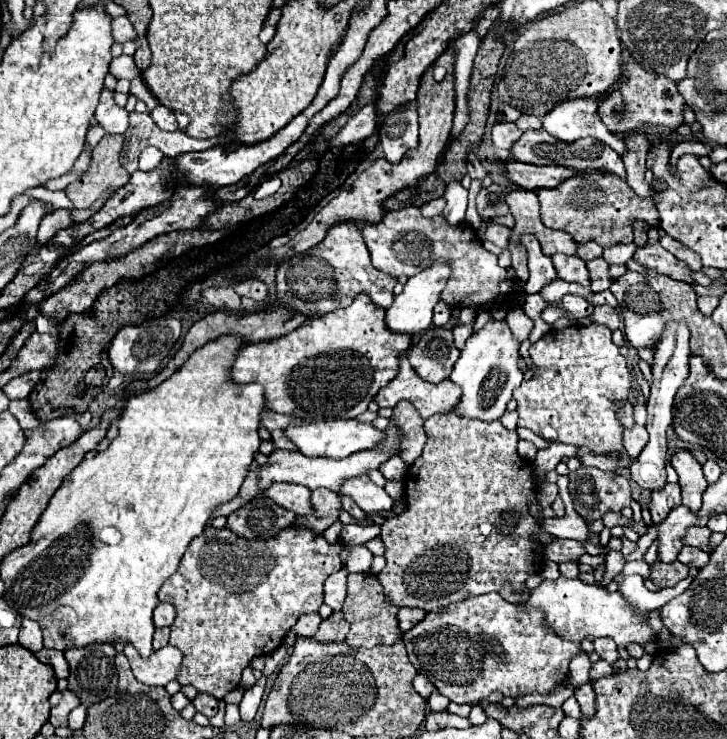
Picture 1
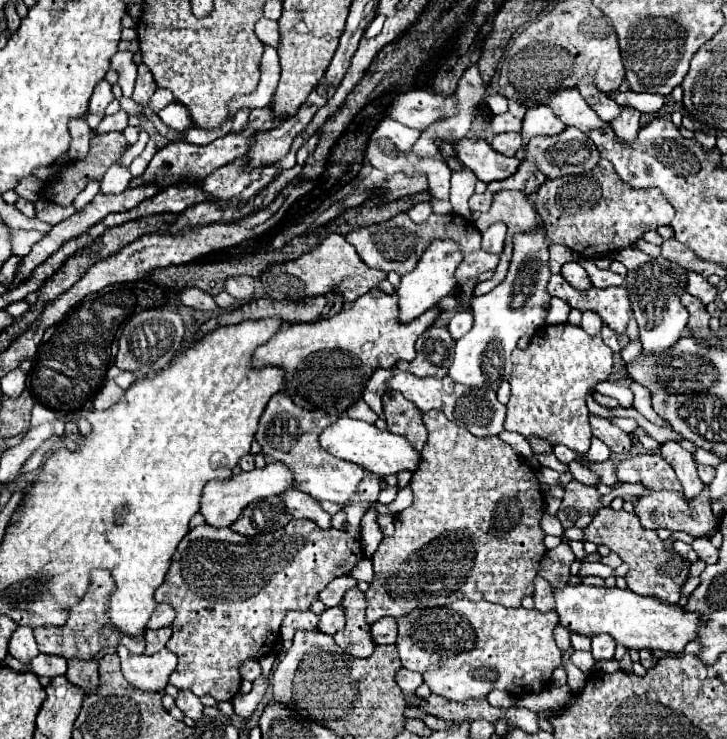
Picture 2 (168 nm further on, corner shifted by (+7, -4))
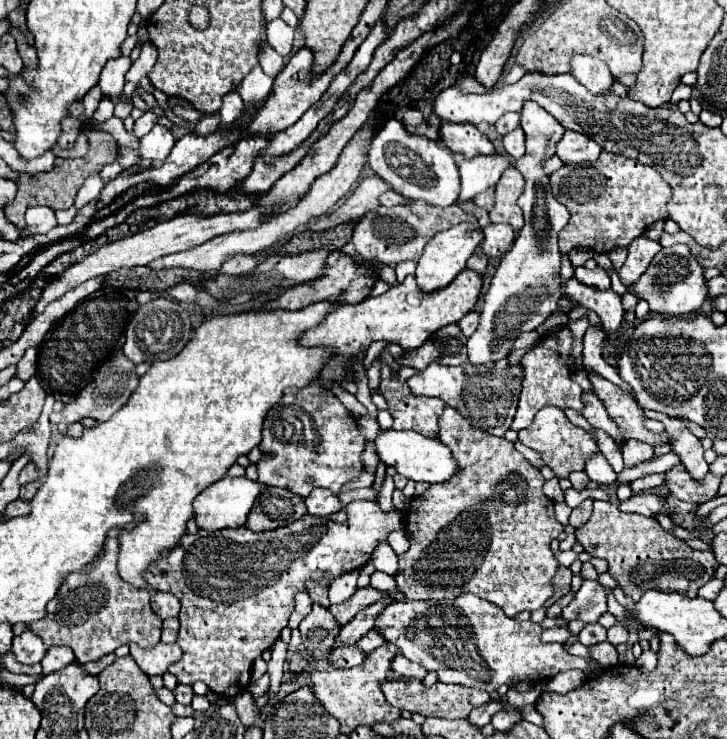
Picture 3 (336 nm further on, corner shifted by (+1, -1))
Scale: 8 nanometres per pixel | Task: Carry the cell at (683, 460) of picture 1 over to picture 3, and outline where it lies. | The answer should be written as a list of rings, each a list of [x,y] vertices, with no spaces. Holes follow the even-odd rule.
[[[658,412],[656,420],[660,420],[664,424],[668,436],[670,436],[672,452],[680,456],[680,462],[684,464],[684,468],[688,470],[692,480],[696,480],[696,482],[704,480],[704,476],[708,474],[708,464],[702,456],[704,448],[700,446],[698,438],[678,418],[670,418],[670,416]]]

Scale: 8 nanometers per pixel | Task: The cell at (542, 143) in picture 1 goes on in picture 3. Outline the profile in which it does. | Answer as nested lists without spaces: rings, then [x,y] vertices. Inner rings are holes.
[[[566,130],[562,140],[556,144],[556,156],[564,164],[580,164],[580,162],[594,162],[598,160],[602,148],[588,136]]]

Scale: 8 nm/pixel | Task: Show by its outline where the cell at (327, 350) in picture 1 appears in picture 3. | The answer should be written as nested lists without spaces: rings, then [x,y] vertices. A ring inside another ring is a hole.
[[[462,270],[456,280],[446,286],[444,290],[424,294],[416,286],[414,276],[406,276],[404,284],[394,284],[388,292],[380,296],[368,296],[360,304],[346,304],[338,306],[332,310],[324,322],[316,328],[310,328],[300,336],[298,344],[300,346],[318,346],[318,348],[334,348],[336,354],[328,358],[324,368],[320,370],[316,382],[324,384],[328,382],[330,386],[342,384],[346,380],[354,380],[352,372],[352,360],[364,360],[364,354],[368,346],[376,340],[382,340],[386,344],[398,344],[404,350],[416,350],[426,342],[426,338],[436,332],[442,326],[448,326],[452,322],[458,322],[464,314],[468,314],[480,294],[482,288],[482,276],[478,276],[472,270]]]

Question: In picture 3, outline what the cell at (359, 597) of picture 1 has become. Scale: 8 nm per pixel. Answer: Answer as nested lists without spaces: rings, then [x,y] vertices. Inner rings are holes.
[[[346,644],[346,646],[336,646],[332,650],[332,664],[336,664],[338,668],[352,668],[352,666],[358,666],[360,662],[364,662],[366,654],[360,652],[360,648],[356,648],[356,644]]]

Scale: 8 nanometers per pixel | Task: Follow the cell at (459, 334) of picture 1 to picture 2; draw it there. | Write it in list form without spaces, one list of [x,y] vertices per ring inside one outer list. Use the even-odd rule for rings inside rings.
[[[470,311],[456,313],[456,315],[450,319],[448,331],[452,333],[452,337],[454,337],[454,339],[460,339],[460,337],[464,337],[464,335],[470,331],[470,327],[472,327],[472,321],[474,321],[474,317],[470,315]]]

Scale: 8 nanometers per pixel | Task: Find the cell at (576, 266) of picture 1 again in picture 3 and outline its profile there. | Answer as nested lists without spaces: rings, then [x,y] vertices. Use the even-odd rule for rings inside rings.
[[[578,266],[574,270],[574,278],[580,280],[582,284],[586,284],[586,286],[592,286],[592,288],[598,288],[598,290],[610,288],[610,276],[608,276],[608,272],[604,268],[588,270],[584,266]]]

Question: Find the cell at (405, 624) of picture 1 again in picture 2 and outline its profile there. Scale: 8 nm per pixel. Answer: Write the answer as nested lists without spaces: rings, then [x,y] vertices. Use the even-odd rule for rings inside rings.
[[[380,619],[378,623],[370,625],[370,635],[374,639],[374,643],[378,645],[388,645],[388,643],[394,643],[396,641],[396,619]]]

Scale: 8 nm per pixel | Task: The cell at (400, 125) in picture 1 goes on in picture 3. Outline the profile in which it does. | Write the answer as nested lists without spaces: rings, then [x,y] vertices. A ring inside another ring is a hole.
[[[390,118],[384,128],[374,136],[368,152],[368,164],[372,170],[384,178],[392,188],[396,188],[398,194],[412,198],[412,200],[424,200],[426,204],[444,208],[452,206],[460,192],[460,176],[458,168],[452,160],[452,152],[442,144],[428,140],[426,136],[410,134],[402,122]]]

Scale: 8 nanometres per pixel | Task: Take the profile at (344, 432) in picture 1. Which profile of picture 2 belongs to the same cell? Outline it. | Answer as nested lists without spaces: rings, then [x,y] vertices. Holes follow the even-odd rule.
[[[340,417],[334,425],[330,425],[320,435],[320,443],[332,455],[336,455],[344,461],[358,463],[366,471],[376,473],[380,477],[398,475],[400,471],[412,471],[414,473],[414,471],[418,471],[418,467],[422,463],[422,453],[416,451],[402,435],[390,433],[388,429],[382,431],[376,425],[370,425],[366,421],[354,421],[354,419],[348,419],[348,417]]]

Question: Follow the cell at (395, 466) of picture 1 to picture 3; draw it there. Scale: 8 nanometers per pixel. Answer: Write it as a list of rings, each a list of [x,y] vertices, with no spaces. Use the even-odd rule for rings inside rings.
[[[356,500],[348,504],[346,512],[348,520],[344,524],[304,514],[304,518],[270,532],[252,532],[246,526],[216,532],[198,530],[196,534],[186,534],[172,552],[162,554],[146,572],[146,580],[154,590],[170,590],[182,604],[178,616],[178,644],[184,654],[180,662],[168,668],[168,672],[174,674],[180,684],[194,684],[200,680],[224,698],[242,694],[250,684],[252,662],[280,638],[282,628],[288,624],[288,616],[292,614],[294,596],[298,592],[306,592],[306,582],[332,582],[344,572],[362,568],[380,540],[386,540],[392,530],[404,530],[402,512],[382,512],[380,506],[370,500]]]

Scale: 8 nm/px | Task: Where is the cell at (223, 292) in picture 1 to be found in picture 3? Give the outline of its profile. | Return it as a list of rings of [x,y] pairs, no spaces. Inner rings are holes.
[[[178,284],[178,286],[170,288],[168,294],[170,294],[174,300],[188,302],[188,304],[196,304],[196,294],[198,294],[198,290],[196,290],[192,284]]]

